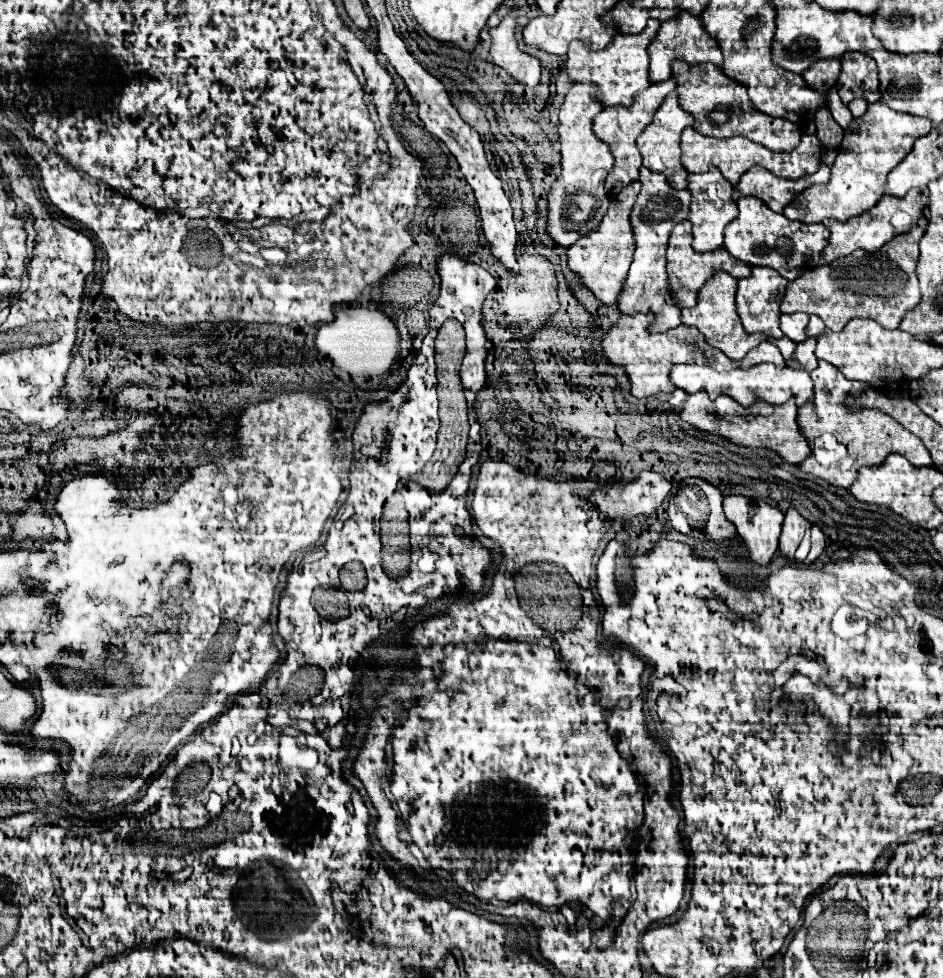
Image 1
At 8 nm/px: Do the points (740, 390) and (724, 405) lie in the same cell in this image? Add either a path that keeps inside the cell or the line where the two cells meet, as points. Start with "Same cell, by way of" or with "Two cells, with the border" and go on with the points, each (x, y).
Two cells, with the border (689, 394), (705, 390), (710, 399), (715, 399), (725, 393), (732, 396), (742, 407), (752, 406), (756, 399), (763, 399), (765, 402), (778, 404)

